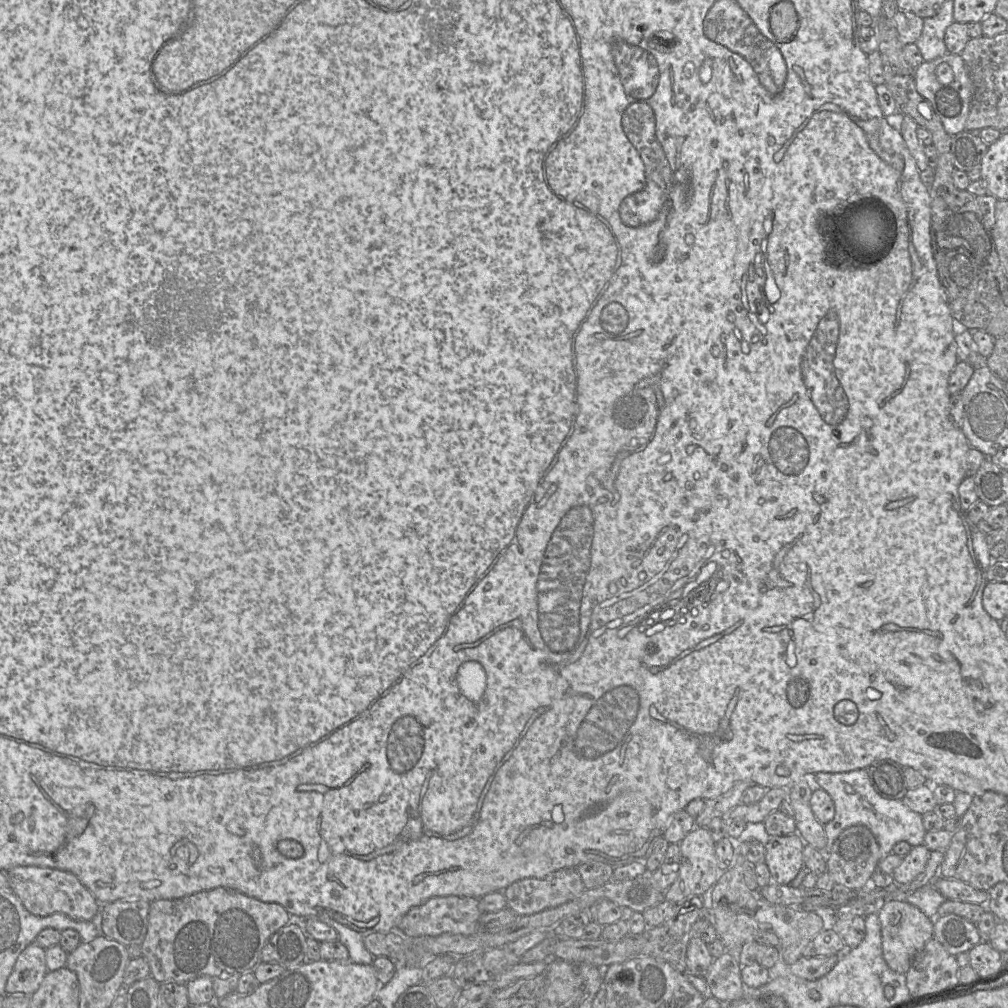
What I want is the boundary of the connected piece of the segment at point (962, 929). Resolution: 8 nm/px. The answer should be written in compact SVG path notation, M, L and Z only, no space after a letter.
M955 914L934 919L934 938L952 955L969 952L981 942L976 924Z

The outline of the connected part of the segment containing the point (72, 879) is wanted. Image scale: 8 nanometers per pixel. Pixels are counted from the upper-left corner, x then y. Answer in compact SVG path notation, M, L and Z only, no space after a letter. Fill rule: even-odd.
M36 865L16 866L6 871L9 887L23 906L33 915L62 913L76 921L91 921L99 909L99 901L71 872Z

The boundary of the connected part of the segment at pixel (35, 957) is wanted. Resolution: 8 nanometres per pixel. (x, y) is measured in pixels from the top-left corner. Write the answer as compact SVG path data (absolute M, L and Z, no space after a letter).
M34 941L18 956L6 983L6 994L32 995L39 988L47 972L46 949Z

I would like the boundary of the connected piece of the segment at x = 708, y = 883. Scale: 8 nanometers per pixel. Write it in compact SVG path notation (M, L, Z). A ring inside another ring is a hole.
M695 826L679 843L681 864L677 878L665 891L665 900L672 903L681 902L688 897L705 895L721 876L715 853L716 843L707 827Z

